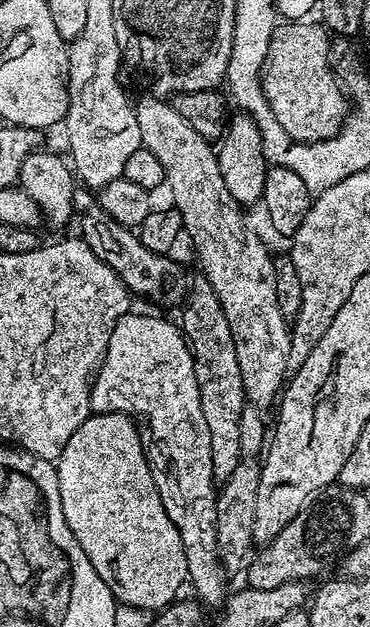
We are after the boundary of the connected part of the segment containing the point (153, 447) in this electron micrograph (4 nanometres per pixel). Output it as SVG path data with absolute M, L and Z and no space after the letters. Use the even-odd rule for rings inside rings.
M130 311L120 317L111 331L105 357L97 366L97 372L89 387L89 408L93 413L124 413L134 419L145 420L147 440L144 442L145 458L157 483L159 499L183 539L183 555L187 555L188 584L198 593L206 606L220 606L227 596L225 577L217 555L217 494L211 467L211 434L207 431L207 419L203 419L203 407L199 403L199 383L195 379L195 363L189 343L176 324L152 317L149 313Z

